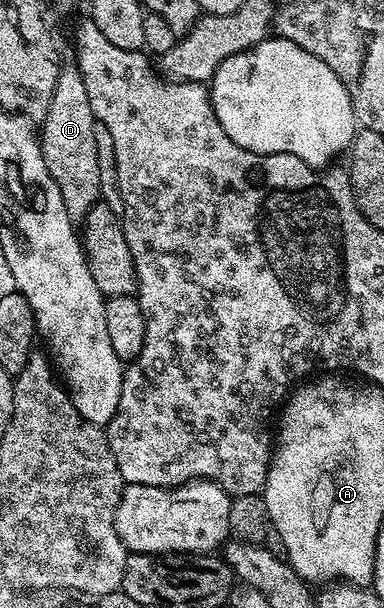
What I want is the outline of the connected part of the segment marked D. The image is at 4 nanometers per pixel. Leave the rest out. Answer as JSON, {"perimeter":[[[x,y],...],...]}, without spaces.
{"perimeter":[[[74,64],[61,65],[50,108],[38,130],[38,141],[46,168],[62,192],[62,204],[66,204],[66,212],[74,220],[84,219],[92,205],[101,201],[98,147],[94,140],[96,122],[79,68]]]}

